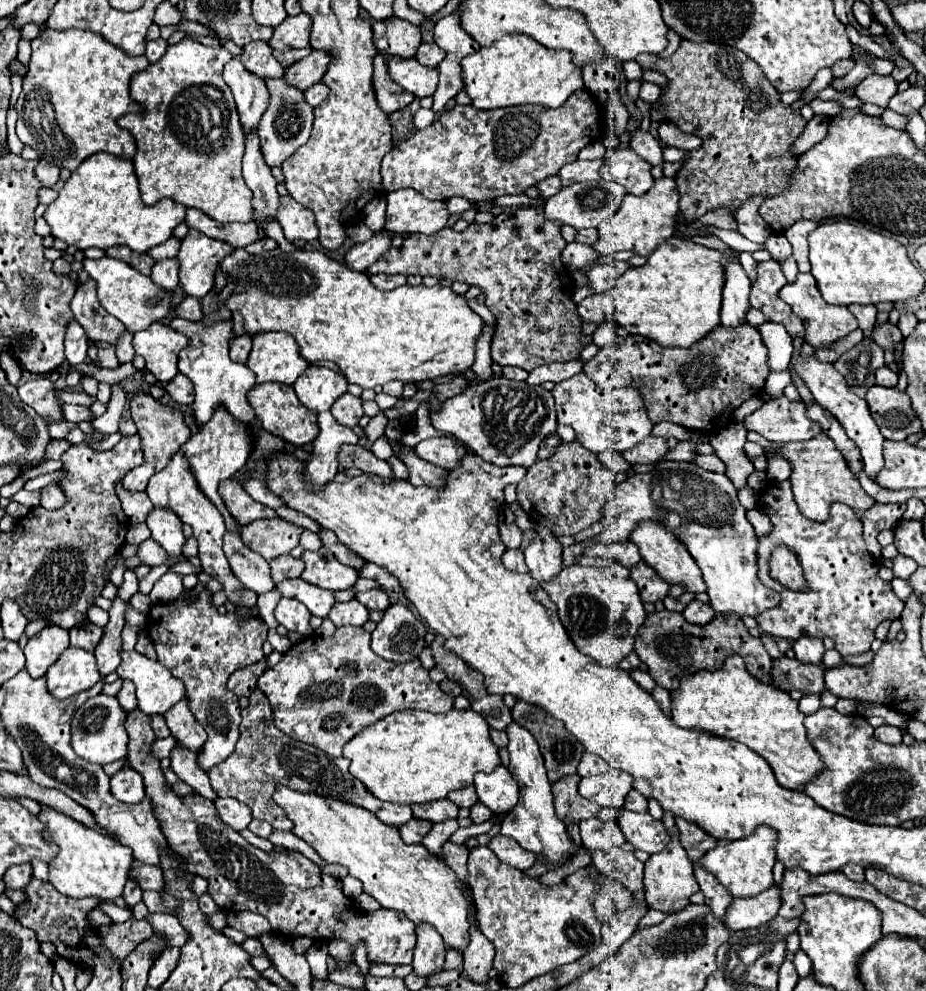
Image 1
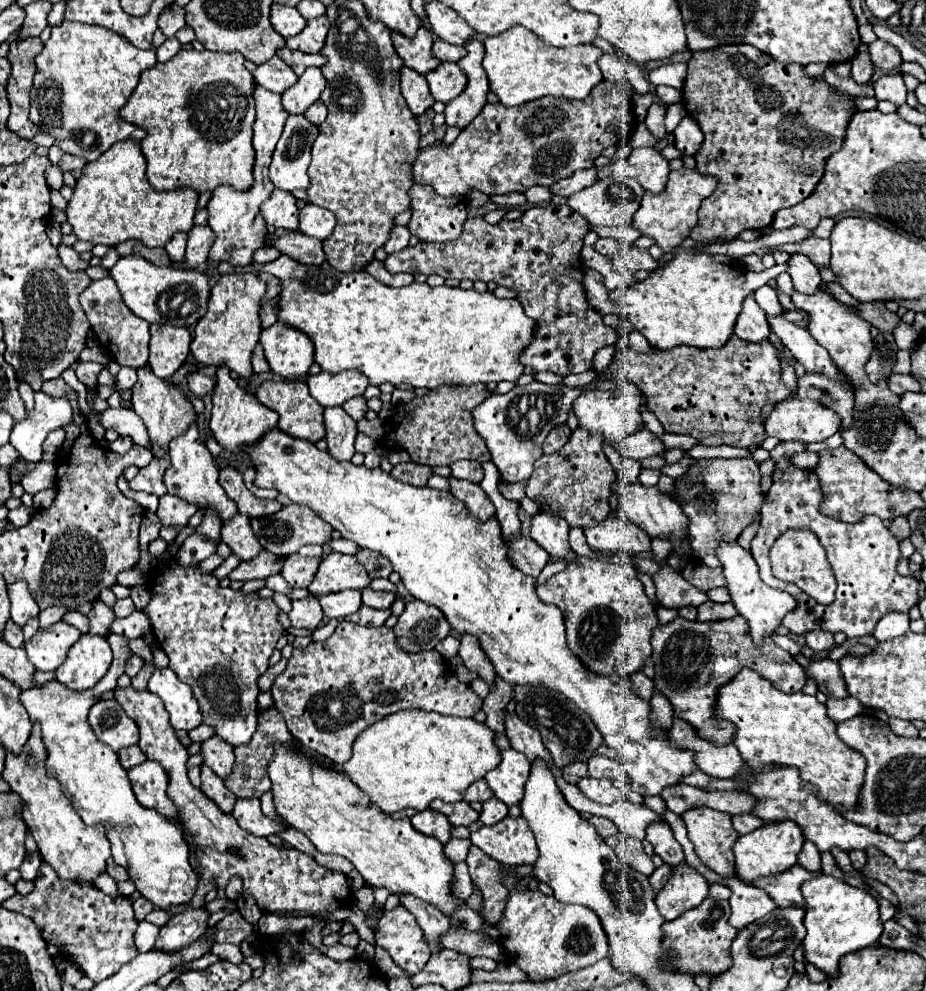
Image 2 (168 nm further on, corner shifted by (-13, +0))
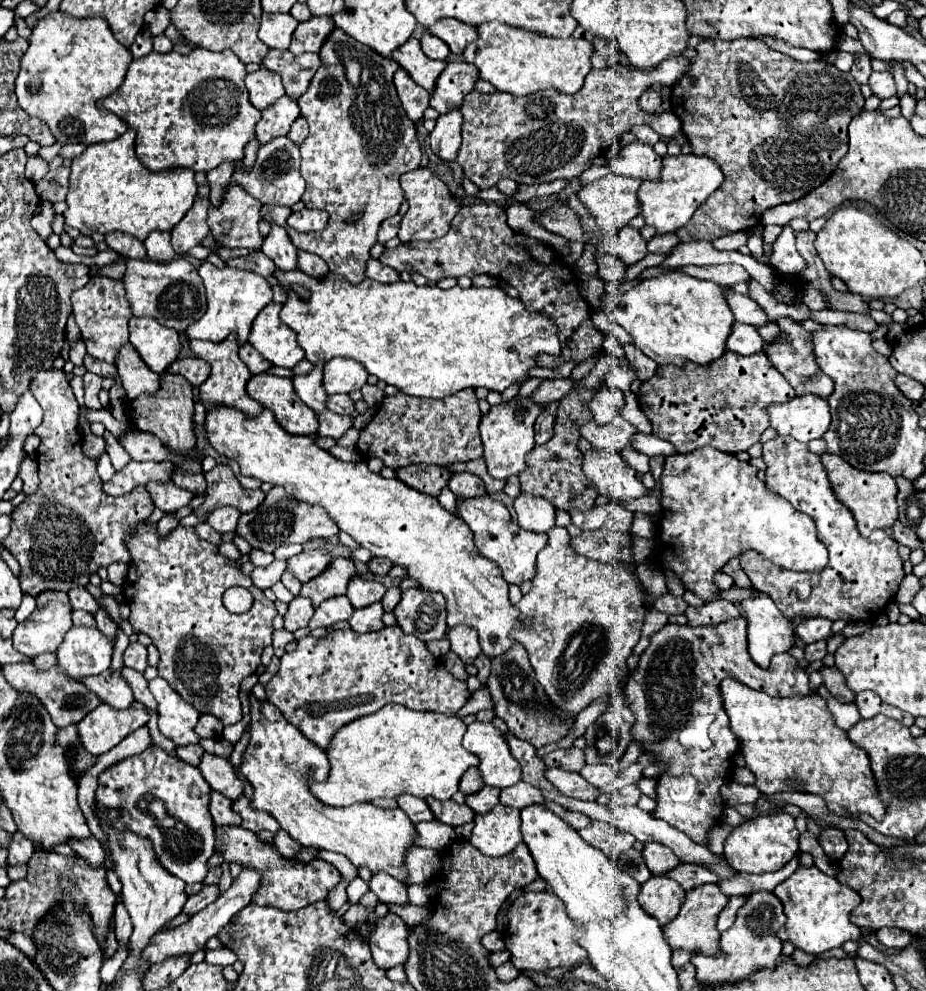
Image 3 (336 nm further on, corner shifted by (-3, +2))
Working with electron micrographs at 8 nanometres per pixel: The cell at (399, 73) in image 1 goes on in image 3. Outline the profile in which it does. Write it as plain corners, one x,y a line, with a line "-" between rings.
450,61
440,73
436,87
430,97
430,107
438,113
448,113
454,107
460,107
462,99
474,89
478,79
478,69
464,61

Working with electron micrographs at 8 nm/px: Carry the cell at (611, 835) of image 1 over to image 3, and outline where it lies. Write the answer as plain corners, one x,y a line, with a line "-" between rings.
566,811
566,813
562,815
562,819
564,819
570,827
574,827
574,829
582,829
582,827
586,827
586,825
592,823
592,819
586,817
584,813
572,813
572,811

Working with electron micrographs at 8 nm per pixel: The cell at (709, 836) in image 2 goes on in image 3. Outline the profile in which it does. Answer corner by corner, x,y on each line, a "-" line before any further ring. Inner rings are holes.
744,617
706,627
666,623
650,637
648,649
640,655
638,669
630,675
622,691
636,715
632,739
642,741
646,751
654,751
658,763
670,763
670,769
658,779
658,805
652,815
664,819
700,845
708,845
708,833
722,817
724,801
720,787
730,781
726,775
730,771
730,757
738,751
738,739
730,733
720,697
720,681
726,677
736,677
772,697
812,693
808,675
788,653
774,655
766,669
750,661
-
684,693
688,697
678,699

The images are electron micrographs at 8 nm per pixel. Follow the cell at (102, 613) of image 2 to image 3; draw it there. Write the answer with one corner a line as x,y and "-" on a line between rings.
70,589
68,597
70,597
72,609
84,609
84,611
88,611
92,615
100,609
100,605
96,603
96,599
86,589

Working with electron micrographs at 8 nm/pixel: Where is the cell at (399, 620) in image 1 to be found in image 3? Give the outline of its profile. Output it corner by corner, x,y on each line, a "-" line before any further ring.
416,587
408,589
402,593
394,615
398,627
406,635
414,635
422,641
442,639
446,635
446,605
440,593

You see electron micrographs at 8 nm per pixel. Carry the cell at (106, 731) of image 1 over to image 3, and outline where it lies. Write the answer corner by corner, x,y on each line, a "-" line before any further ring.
100,703
78,723
78,735
86,751
92,755
102,755
146,723
148,713
142,709
118,711
106,703

